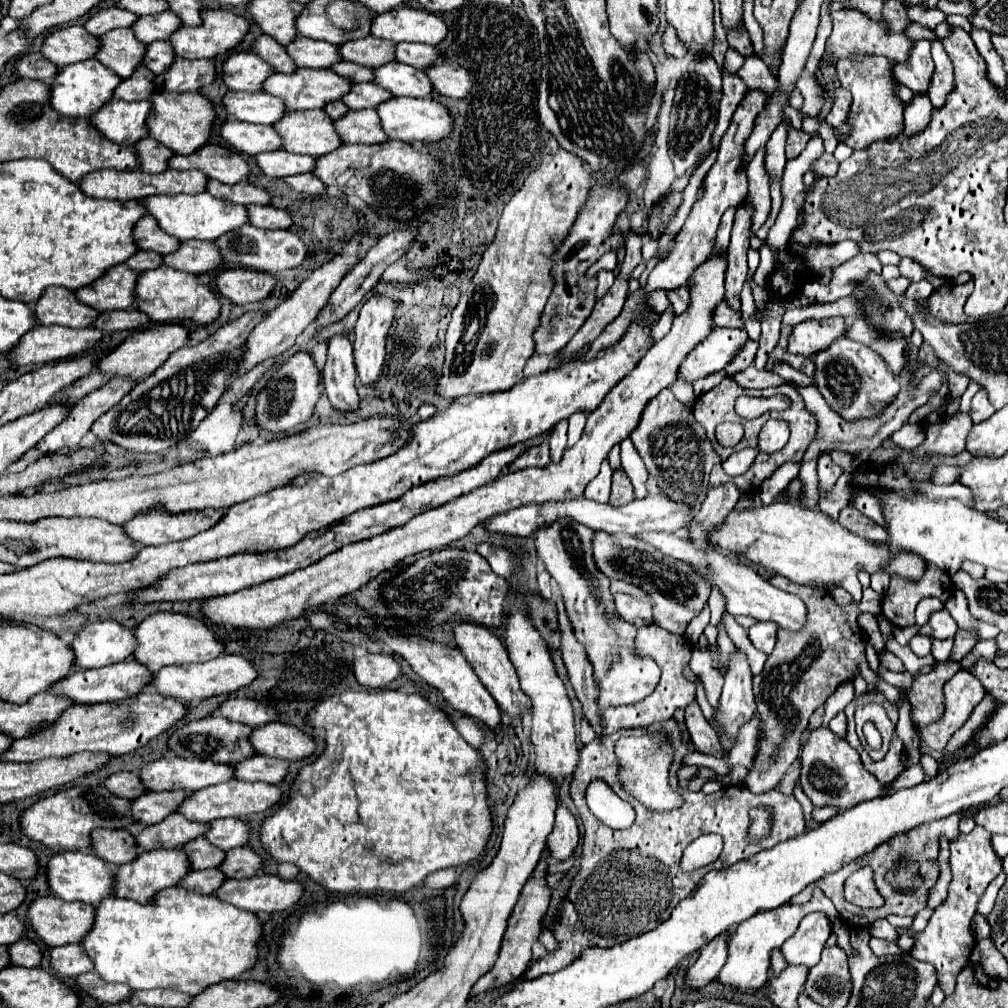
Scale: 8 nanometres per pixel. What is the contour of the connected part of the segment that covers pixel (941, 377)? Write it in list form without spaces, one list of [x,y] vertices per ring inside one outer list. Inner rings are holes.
[[[935,368],[931,372],[927,372],[923,376],[923,380],[919,382],[917,388],[911,388],[911,386],[903,386],[899,390],[899,394],[893,398],[893,402],[889,402],[883,412],[877,416],[877,418],[871,418],[871,420],[845,420],[841,418],[841,414],[837,414],[819,394],[819,390],[815,386],[809,386],[809,388],[799,388],[805,404],[809,406],[809,410],[813,410],[813,414],[817,416],[819,420],[819,432],[817,432],[817,440],[813,440],[809,444],[809,450],[805,452],[803,460],[801,460],[801,468],[799,468],[799,480],[803,482],[801,486],[801,494],[799,494],[799,504],[805,506],[805,508],[811,508],[815,510],[819,506],[819,492],[817,492],[817,472],[815,472],[815,462],[817,462],[817,456],[823,454],[823,452],[831,452],[833,448],[841,448],[845,452],[851,452],[851,454],[859,454],[861,450],[869,448],[869,450],[875,450],[885,438],[889,438],[893,434],[893,430],[899,430],[907,418],[911,416],[911,412],[919,406],[923,406],[933,394],[939,392],[939,388],[945,384],[945,378],[947,374],[941,370],[941,368]]]

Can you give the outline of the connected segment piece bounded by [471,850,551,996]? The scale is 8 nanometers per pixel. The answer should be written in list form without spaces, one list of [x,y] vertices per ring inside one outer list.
[[[547,850],[533,874],[533,878],[525,884],[515,908],[513,908],[513,914],[509,916],[509,926],[505,930],[505,936],[503,936],[503,944],[501,944],[501,952],[499,952],[499,958],[495,962],[495,966],[479,978],[479,982],[473,986],[471,990],[471,996],[477,996],[481,992],[487,992],[487,990],[493,990],[497,986],[503,986],[503,984],[509,984],[509,982],[515,982],[529,966],[529,960],[531,960],[531,946],[533,942],[537,940],[539,936],[539,930],[541,930],[541,918],[543,914],[547,912],[547,906],[549,906],[549,894],[551,890],[547,888],[545,884],[545,870],[547,870],[547,864],[545,864],[545,856],[547,856]]]

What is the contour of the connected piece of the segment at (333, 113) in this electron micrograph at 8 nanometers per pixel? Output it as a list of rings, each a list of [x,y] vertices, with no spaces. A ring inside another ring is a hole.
[[[333,100],[333,102],[329,102],[323,110],[325,110],[325,112],[329,114],[329,118],[333,118],[333,120],[337,120],[337,118],[341,118],[343,114],[349,112],[349,108],[347,108],[341,100]]]

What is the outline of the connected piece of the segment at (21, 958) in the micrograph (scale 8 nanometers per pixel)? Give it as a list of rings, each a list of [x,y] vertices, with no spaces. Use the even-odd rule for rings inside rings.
[[[19,940],[19,942],[9,944],[7,952],[9,952],[11,964],[17,964],[17,966],[33,968],[33,966],[39,966],[39,962],[41,962],[41,952],[39,952],[37,944],[27,942],[27,940]]]

